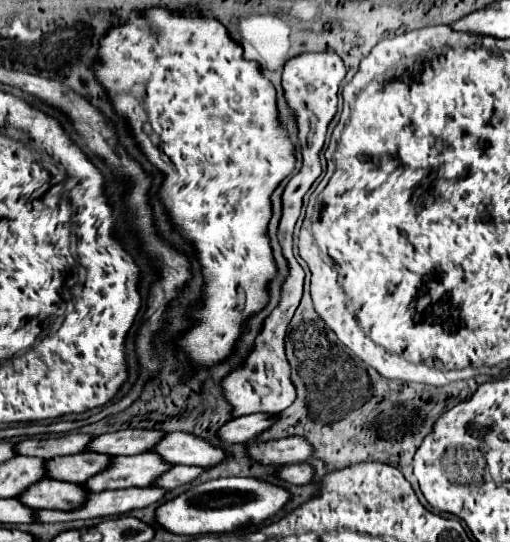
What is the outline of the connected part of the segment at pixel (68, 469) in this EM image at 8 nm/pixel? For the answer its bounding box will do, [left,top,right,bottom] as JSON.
[45,453,109,485]

